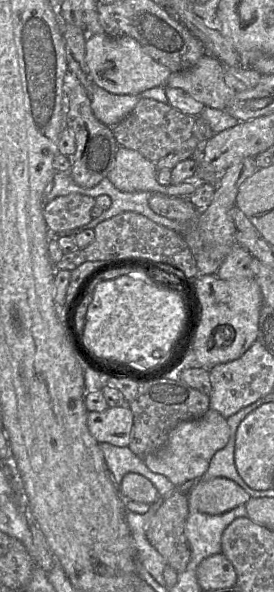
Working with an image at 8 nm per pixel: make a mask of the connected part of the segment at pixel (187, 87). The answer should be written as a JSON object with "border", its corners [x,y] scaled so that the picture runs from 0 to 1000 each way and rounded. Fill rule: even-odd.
{"border":[[[752,91],[693,115],[624,123],[602,145],[664,150],[745,179],[799,186],[818,186],[861,157],[821,140],[814,108],[788,98]]]}

